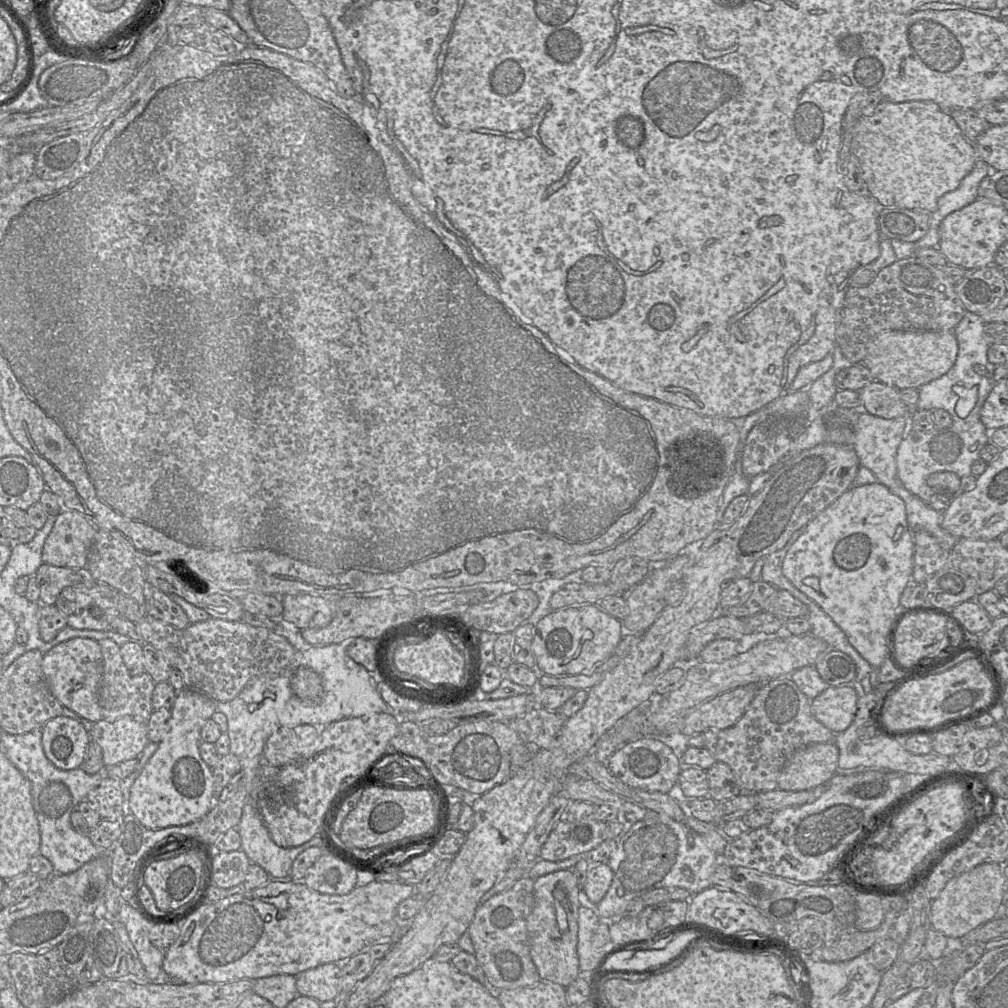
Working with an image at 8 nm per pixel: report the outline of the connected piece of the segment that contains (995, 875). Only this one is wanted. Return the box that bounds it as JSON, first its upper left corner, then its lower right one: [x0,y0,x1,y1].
[931,863,1006,938]

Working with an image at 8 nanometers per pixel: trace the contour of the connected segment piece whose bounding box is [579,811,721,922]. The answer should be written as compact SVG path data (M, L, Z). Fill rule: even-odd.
M648 811L646 817L632 825L615 838L617 847L608 859L608 865L613 871L612 883L603 897L597 904L591 903L587 896L579 890L580 906L590 908L598 914L601 920L615 922L622 919L628 903L636 898L641 898L645 893L663 887L680 887L688 890L692 895L701 892L712 886L712 873L718 863L721 863L721 856L717 856L707 845L706 840L684 823L677 822L665 814Z

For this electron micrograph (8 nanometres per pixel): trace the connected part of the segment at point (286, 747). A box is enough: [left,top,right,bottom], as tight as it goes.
[263,724,319,767]

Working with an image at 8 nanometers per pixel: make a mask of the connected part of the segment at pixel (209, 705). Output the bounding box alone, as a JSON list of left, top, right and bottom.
[127,688,216,830]

